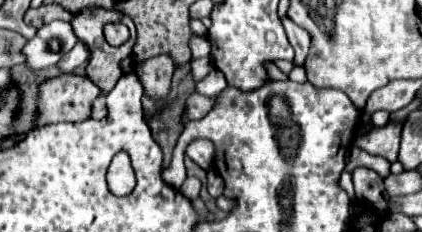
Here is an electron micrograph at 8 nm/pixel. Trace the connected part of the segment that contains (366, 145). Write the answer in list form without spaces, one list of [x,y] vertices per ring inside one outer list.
[[[389,118],[389,122],[383,128],[373,128],[373,132],[369,132],[367,136],[357,136],[353,146],[369,152],[369,154],[377,154],[387,158],[389,162],[393,162],[393,158],[397,158],[399,152],[399,140],[401,140],[401,128],[403,128],[405,120],[397,120],[393,122]]]

